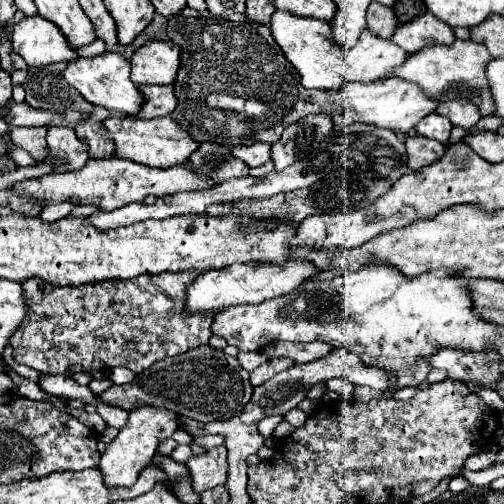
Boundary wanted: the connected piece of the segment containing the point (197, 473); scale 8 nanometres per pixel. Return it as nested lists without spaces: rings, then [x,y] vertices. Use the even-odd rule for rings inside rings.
[[[225,446],[211,448],[199,456],[191,456],[185,464],[191,472],[193,490],[199,494],[203,490],[225,484],[227,480],[227,448]]]

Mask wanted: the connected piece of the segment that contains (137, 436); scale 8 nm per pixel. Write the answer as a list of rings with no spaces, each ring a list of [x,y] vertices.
[[[133,408],[129,412],[127,424],[119,430],[115,440],[105,448],[101,456],[99,470],[103,472],[105,484],[109,486],[131,486],[135,484],[139,472],[151,464],[155,456],[155,448],[161,440],[171,438],[171,434],[179,428],[179,416],[175,412],[167,412],[165,408]]]

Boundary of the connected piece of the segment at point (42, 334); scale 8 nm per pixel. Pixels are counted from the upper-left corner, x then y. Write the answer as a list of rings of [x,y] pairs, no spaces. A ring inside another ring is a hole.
[[[165,272],[165,274],[143,274],[131,280],[107,280],[101,284],[75,286],[53,286],[43,280],[25,280],[23,292],[27,292],[27,308],[31,308],[31,320],[11,336],[13,358],[19,364],[35,368],[47,374],[69,374],[69,366],[81,366],[83,370],[107,372],[115,366],[125,366],[135,374],[141,374],[157,360],[177,356],[201,344],[207,344],[211,336],[213,316],[195,316],[185,312],[187,286],[199,276],[199,272]]]

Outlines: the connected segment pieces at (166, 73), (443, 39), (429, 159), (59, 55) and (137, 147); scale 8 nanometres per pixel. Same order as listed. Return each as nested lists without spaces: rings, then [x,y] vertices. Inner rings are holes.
[[[147,42],[131,58],[131,80],[135,84],[173,84],[179,70],[179,46],[169,42]]]
[[[427,12],[409,24],[397,26],[391,40],[399,44],[407,54],[415,54],[425,46],[433,44],[449,46],[455,42],[455,34],[447,24],[443,24],[431,12]]]
[[[419,134],[405,140],[407,146],[407,166],[411,170],[421,170],[427,164],[435,164],[435,160],[441,160],[445,154],[445,146],[437,140],[423,138]]]
[[[31,16],[17,22],[11,32],[11,44],[13,52],[17,52],[27,66],[45,66],[51,62],[73,60],[73,56],[77,58],[59,28],[41,16]]]
[[[111,116],[103,124],[115,138],[119,158],[129,158],[133,162],[141,162],[153,168],[169,168],[185,164],[187,156],[191,156],[191,152],[195,152],[195,148],[199,146],[199,142],[195,142],[171,116],[151,118],[151,120],[143,120],[137,116],[127,116],[127,118]]]

